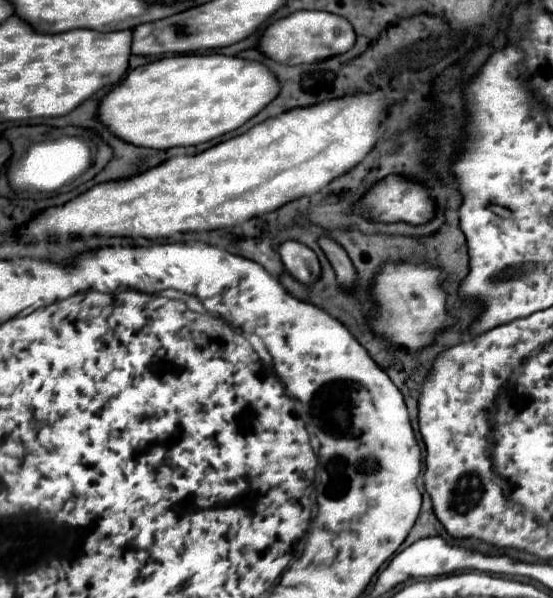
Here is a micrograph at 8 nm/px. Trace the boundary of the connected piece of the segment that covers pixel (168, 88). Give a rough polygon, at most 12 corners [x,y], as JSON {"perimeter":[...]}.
{"perimeter":[[227,54],[167,56],[101,100],[115,136],[157,150],[237,130],[279,80]]}

